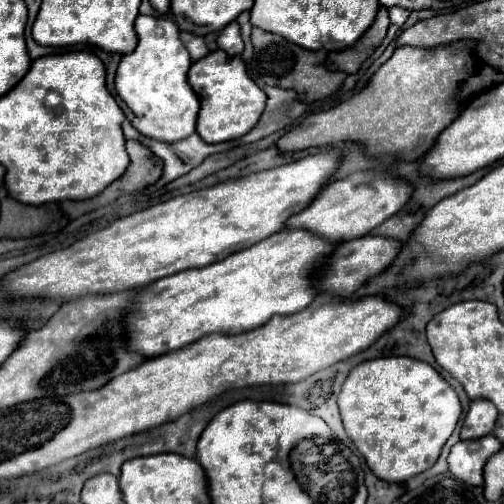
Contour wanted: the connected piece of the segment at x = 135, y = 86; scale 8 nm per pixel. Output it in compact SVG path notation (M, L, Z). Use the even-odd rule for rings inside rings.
M139 15L135 21L139 43L135 51L121 57L115 87L127 107L133 111L133 125L143 135L159 141L179 141L195 133L199 97L189 85L187 71L191 57L179 39L179 27L173 17Z

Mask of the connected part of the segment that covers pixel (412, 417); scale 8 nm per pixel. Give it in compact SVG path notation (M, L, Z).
M379 357L359 363L347 375L337 405L345 433L365 457L367 467L389 483L405 483L433 467L461 415L455 389L431 365L413 357Z

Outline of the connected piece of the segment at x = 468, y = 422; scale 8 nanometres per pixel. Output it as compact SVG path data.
M471 401L471 407L463 419L461 439L477 439L493 431L499 411L491 401Z

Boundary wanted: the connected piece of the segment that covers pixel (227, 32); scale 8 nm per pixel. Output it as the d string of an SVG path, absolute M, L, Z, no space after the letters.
M233 21L231 25L227 25L227 27L219 33L217 43L219 43L219 47L221 47L223 51L227 51L229 55L241 55L241 51L243 51L243 39L241 39L241 31L239 31L237 21Z

